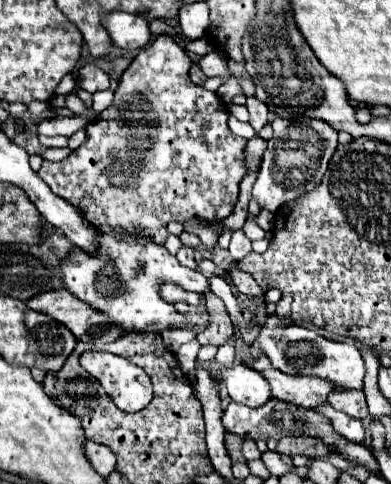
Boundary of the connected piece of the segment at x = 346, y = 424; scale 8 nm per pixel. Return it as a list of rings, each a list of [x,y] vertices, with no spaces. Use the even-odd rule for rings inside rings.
[[[322,404],[318,408],[314,408],[318,412],[322,412],[326,418],[330,418],[332,426],[336,432],[340,432],[342,436],[346,436],[350,442],[364,442],[366,438],[366,430],[362,426],[362,422],[358,418],[350,418],[342,412],[336,412],[334,408],[330,408],[330,404]]]

